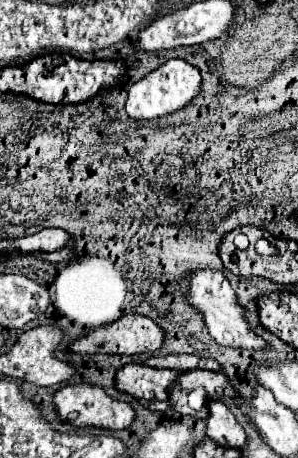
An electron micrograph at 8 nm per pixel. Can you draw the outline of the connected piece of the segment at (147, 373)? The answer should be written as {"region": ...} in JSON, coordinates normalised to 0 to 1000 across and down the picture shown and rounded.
{"region":[[[419,797],[393,810],[393,849],[426,854],[453,871],[473,876],[480,889],[507,897],[567,897],[574,876],[560,854],[574,849],[574,836],[601,823],[601,810],[574,806],[520,806],[493,797]]]}

